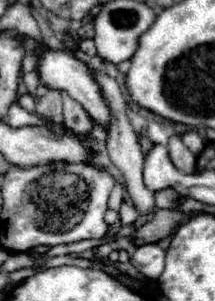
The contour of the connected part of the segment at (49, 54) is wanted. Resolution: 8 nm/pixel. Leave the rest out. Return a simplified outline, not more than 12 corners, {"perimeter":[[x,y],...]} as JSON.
{"perimeter":[[50,51],[38,63],[48,87],[66,91],[104,129],[110,105],[84,61]]}

